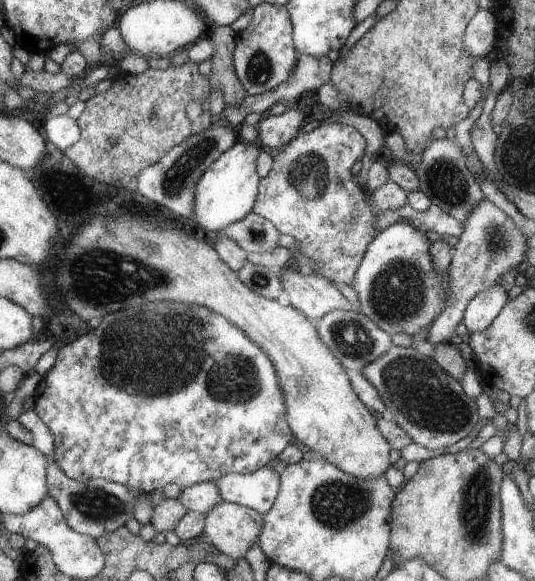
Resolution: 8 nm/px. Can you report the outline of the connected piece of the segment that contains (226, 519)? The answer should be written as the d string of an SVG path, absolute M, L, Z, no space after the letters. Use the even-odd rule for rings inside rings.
M225 500L204 516L206 527L203 535L218 547L220 553L237 560L244 559L254 543L258 544L265 518L256 509Z

